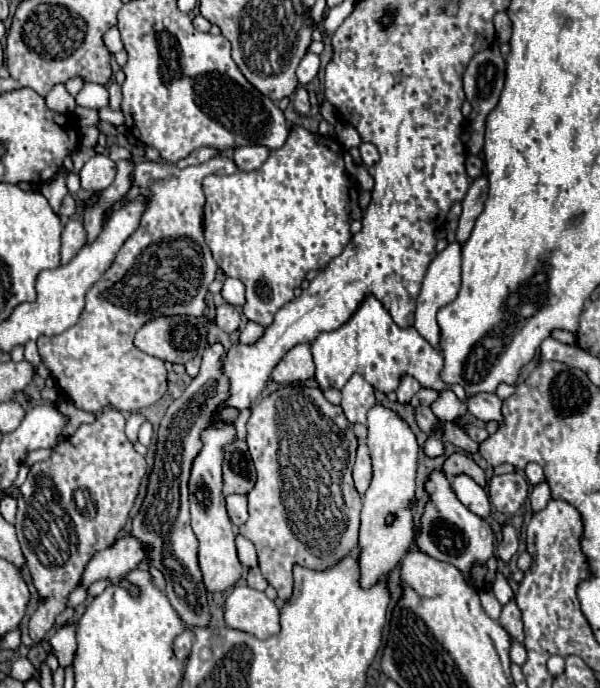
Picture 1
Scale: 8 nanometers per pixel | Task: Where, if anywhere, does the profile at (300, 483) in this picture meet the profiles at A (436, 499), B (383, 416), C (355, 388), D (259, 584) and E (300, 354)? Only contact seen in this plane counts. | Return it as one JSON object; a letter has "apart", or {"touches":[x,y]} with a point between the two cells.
{"A":"apart","B":{"touches":[359,524]},"C":{"touches":[345,415]},"D":{"touches":[263,575]},"E":{"touches":[289,384]}}

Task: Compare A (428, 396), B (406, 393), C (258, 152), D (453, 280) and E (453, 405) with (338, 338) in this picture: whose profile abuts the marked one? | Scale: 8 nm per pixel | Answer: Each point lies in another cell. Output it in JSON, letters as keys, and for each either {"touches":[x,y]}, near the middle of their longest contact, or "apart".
{"A":{"touches":[430,389]},"B":{"touches":[409,376]},"C":"apart","D":{"touches":[424,339]},"E":{"touches":[457,398]}}

